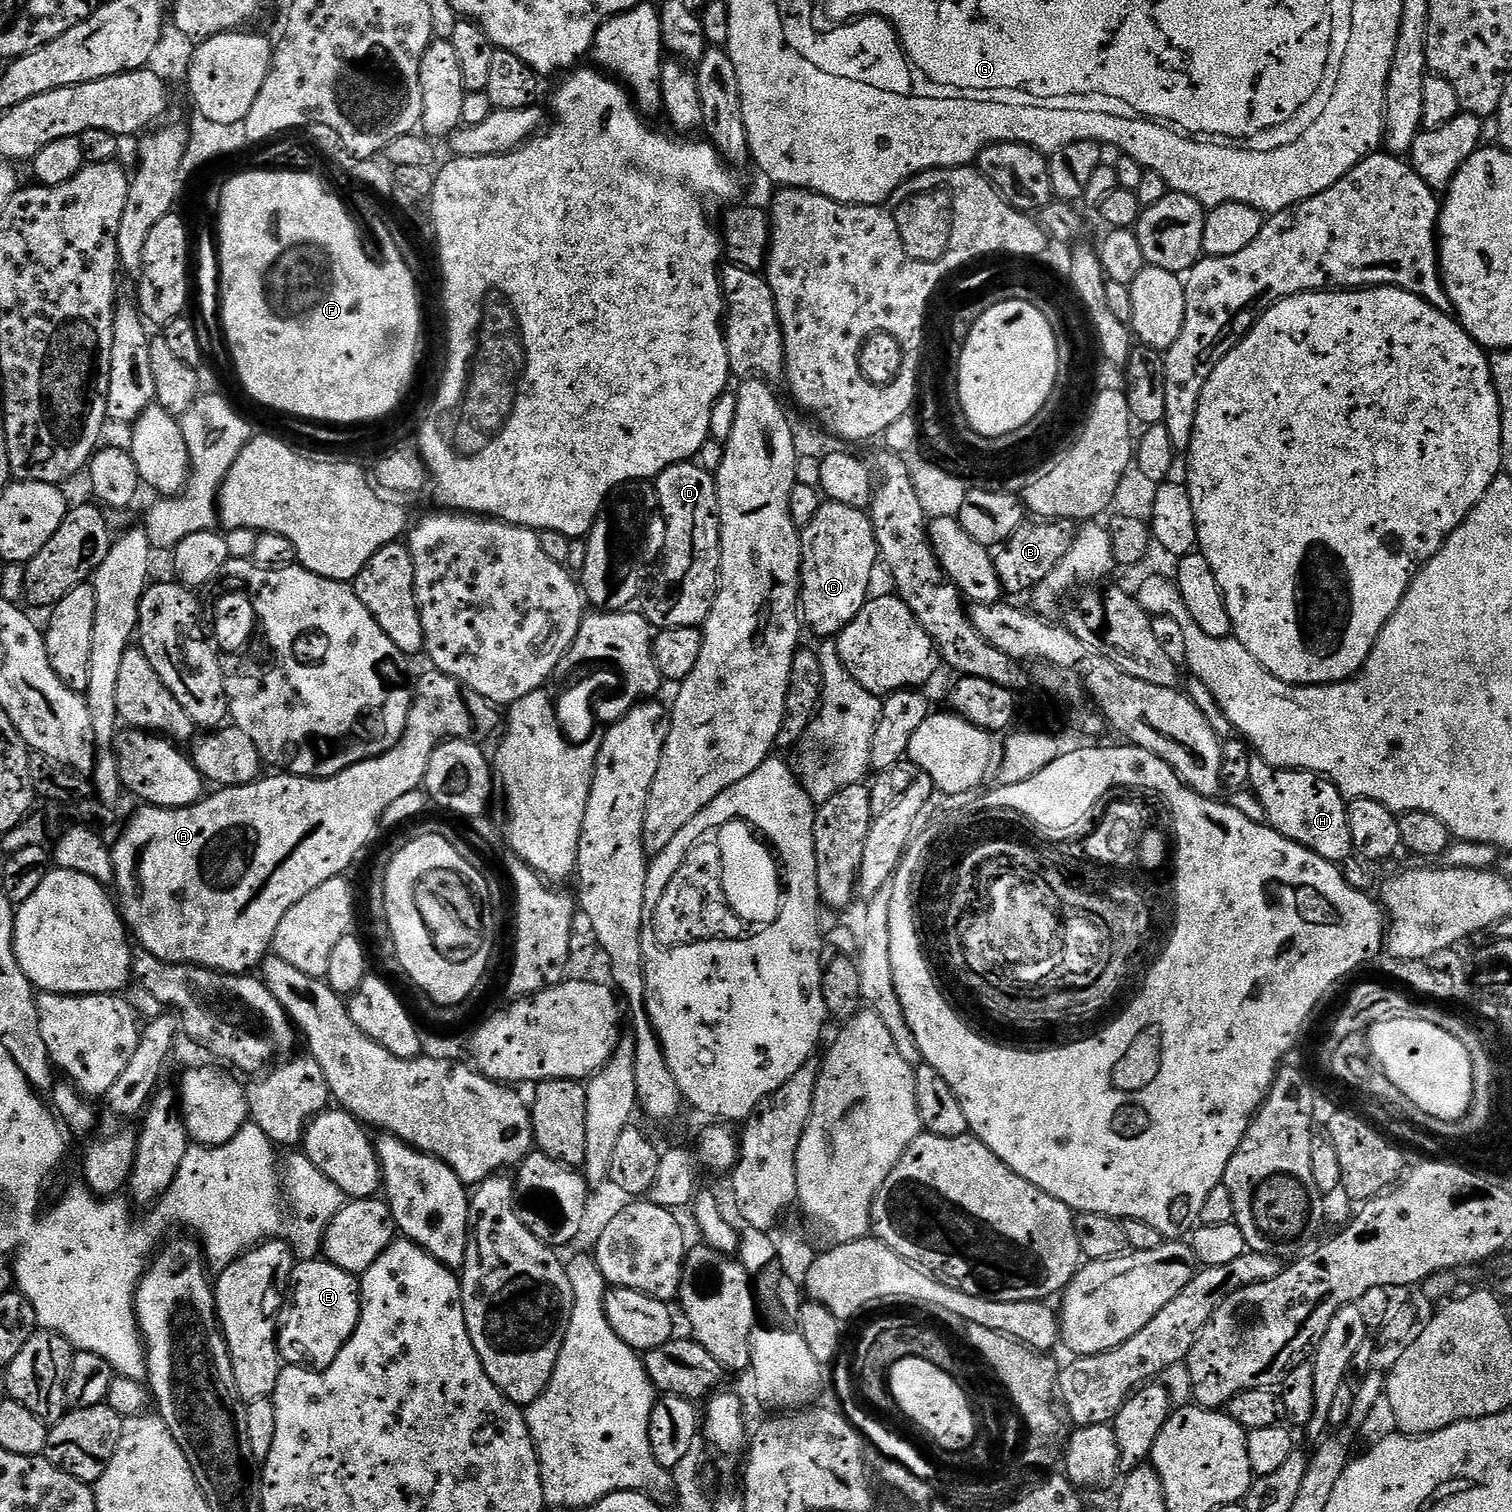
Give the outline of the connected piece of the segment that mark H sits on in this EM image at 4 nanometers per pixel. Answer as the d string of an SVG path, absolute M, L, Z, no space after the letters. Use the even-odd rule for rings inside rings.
M1252 758L1248 764L1248 780L1256 791L1256 800L1264 811L1263 819L1268 827L1337 866L1343 865L1343 860L1353 855L1348 804L1327 776L1271 768L1265 760Z

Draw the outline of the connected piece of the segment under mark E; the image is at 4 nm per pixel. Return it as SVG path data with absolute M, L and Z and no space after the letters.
M326 1258L293 1263L290 1307L276 1338L281 1361L293 1368L329 1368L358 1326L360 1305L360 1282L353 1273L334 1266Z

